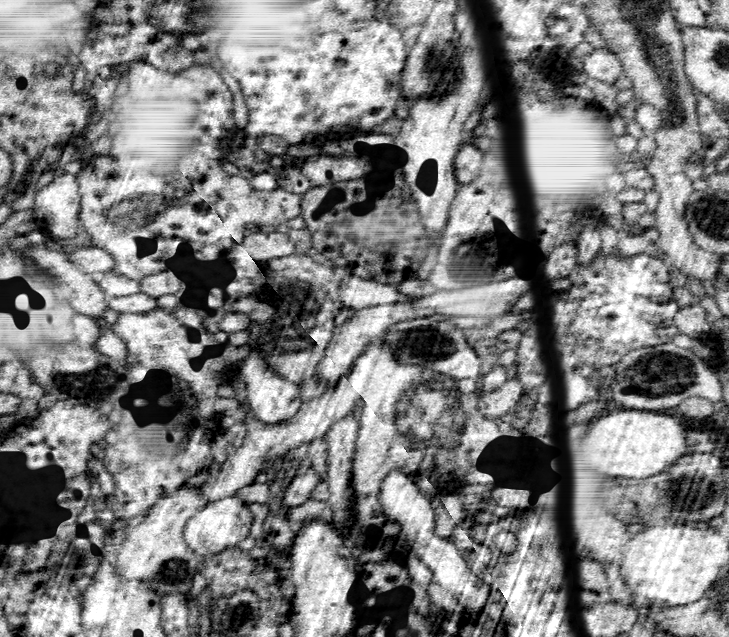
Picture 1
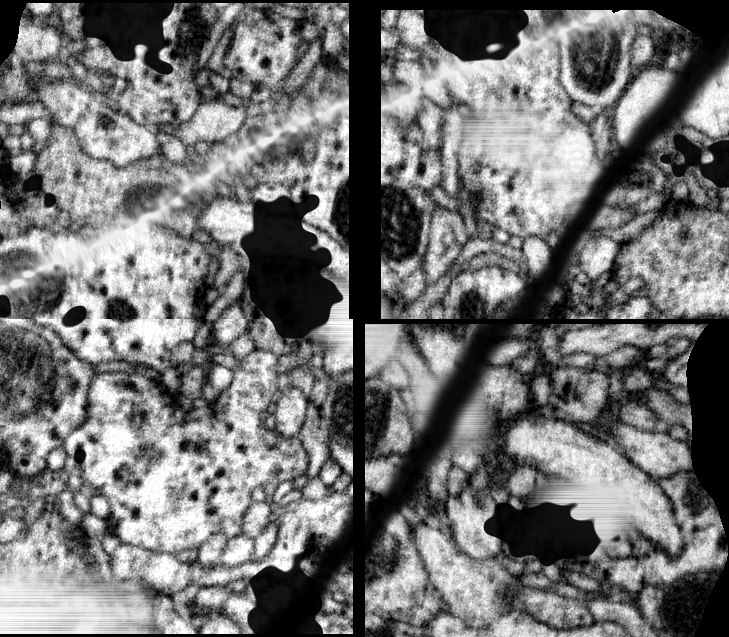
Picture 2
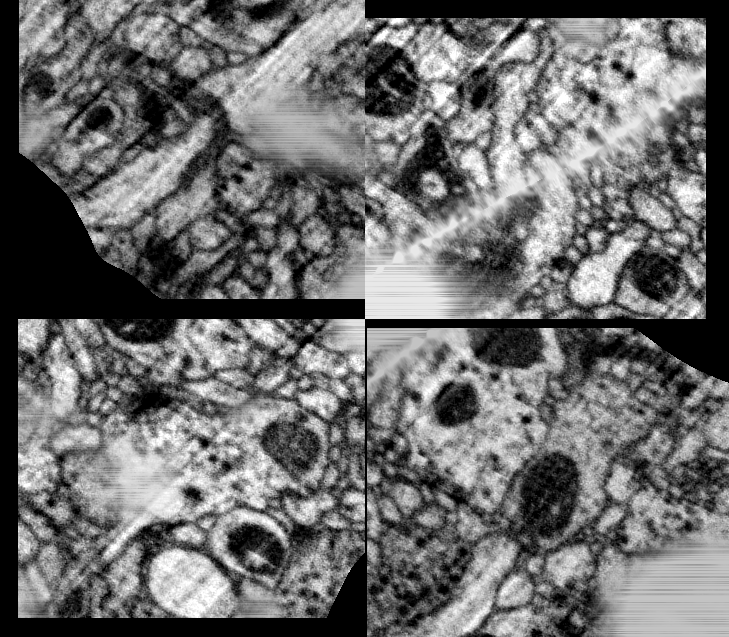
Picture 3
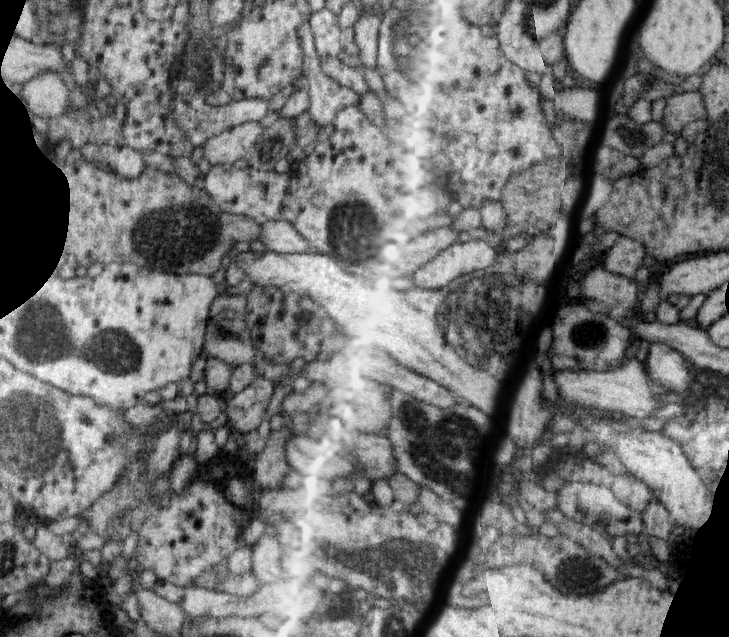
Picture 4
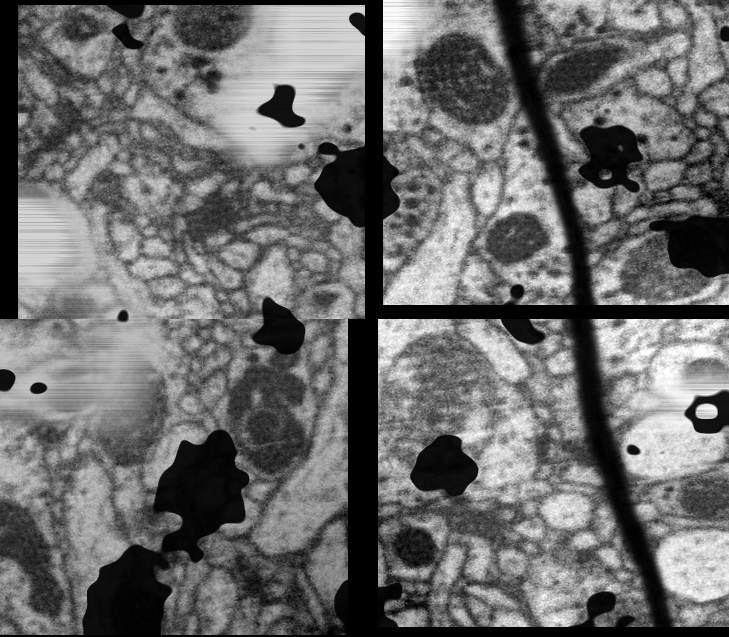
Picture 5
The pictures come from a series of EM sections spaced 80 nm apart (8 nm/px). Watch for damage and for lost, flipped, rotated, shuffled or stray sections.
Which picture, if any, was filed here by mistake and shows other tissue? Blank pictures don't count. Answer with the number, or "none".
none

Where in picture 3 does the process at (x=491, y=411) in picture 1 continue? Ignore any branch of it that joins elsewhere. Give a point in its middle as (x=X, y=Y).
(x=66, y=441)

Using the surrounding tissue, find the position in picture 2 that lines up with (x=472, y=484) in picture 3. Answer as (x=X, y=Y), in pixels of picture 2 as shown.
(x=189, y=272)

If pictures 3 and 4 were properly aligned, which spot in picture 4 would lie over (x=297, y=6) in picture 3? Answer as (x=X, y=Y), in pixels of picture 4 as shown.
(x=456, y=414)

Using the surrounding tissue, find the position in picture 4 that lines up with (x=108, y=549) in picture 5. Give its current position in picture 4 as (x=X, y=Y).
(x=500, y=586)

